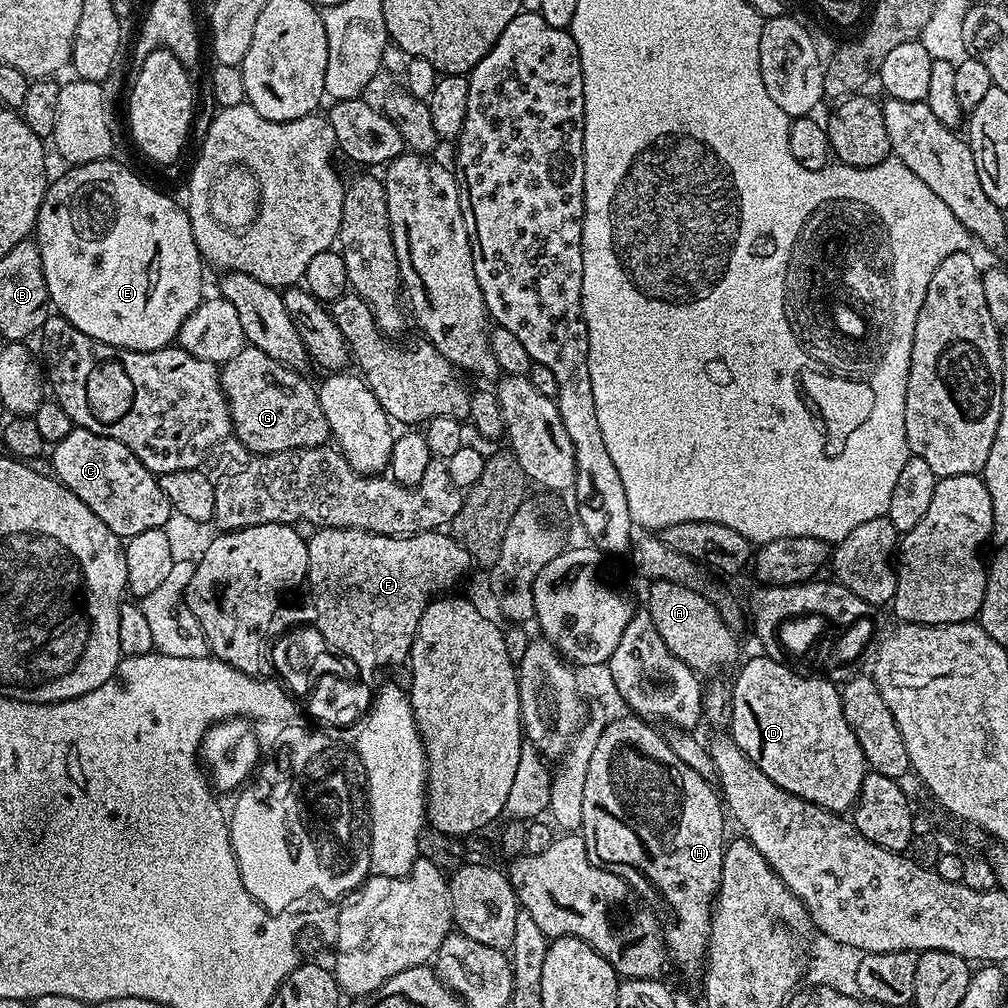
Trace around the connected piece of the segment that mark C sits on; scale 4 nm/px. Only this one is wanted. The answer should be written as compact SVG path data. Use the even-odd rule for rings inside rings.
M73 427L66 438L55 441L50 448L55 479L64 484L74 495L82 498L115 536L127 538L142 534L142 530L164 528L171 518L172 504L162 494L159 479L122 442L94 434L85 428Z

